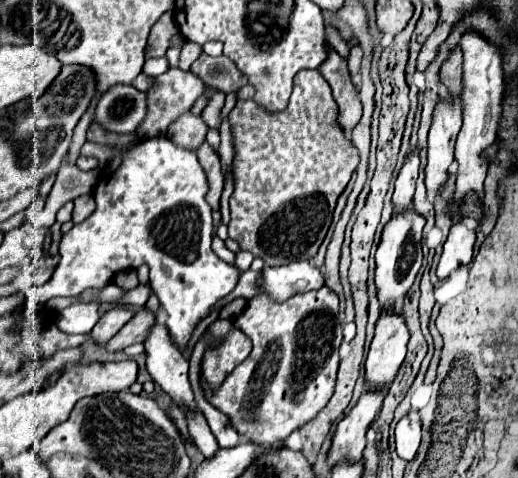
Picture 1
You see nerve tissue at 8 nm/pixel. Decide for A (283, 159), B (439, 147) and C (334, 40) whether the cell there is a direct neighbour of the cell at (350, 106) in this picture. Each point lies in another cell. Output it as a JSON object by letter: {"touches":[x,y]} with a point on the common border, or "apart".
{"A":{"touches":[334,100]},"B":"apart","C":{"touches":[338,53]}}

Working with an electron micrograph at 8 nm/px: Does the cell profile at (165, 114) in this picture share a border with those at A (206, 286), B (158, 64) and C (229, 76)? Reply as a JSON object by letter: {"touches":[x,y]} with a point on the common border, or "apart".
{"A":{"touches":[152,137]},"B":{"touches":[162,73]},"C":{"touches":[199,78]}}

